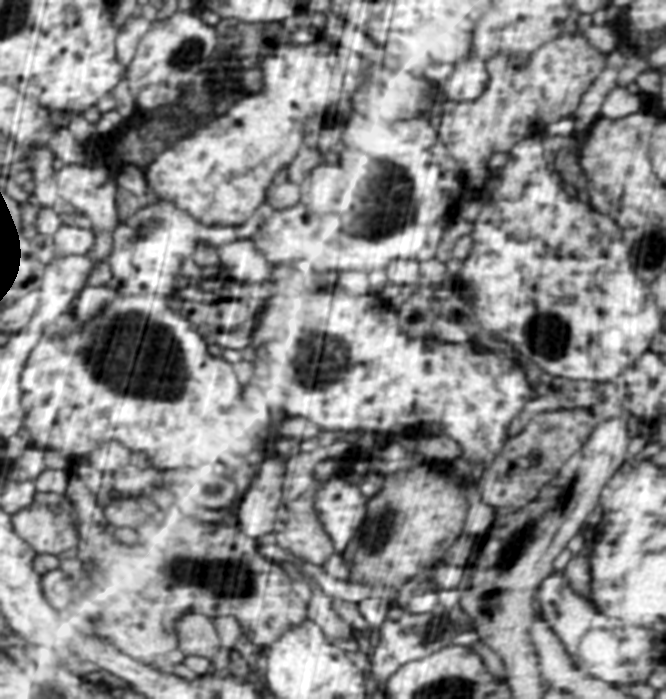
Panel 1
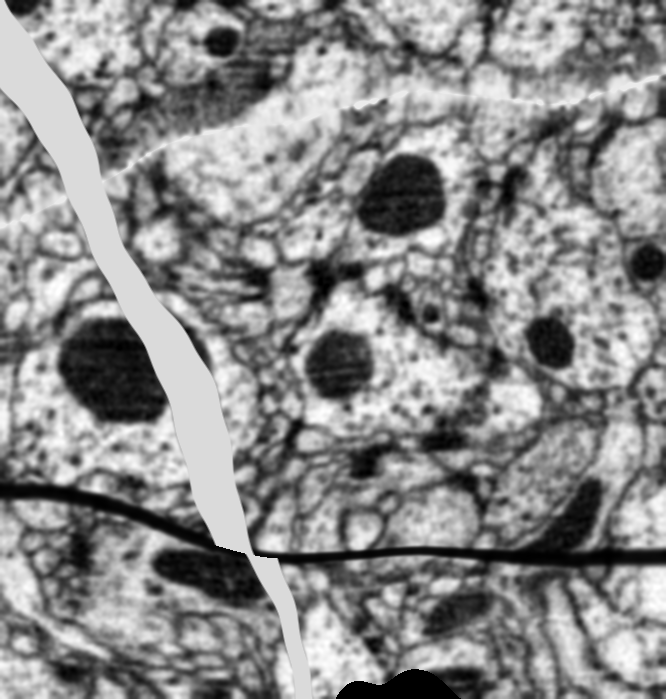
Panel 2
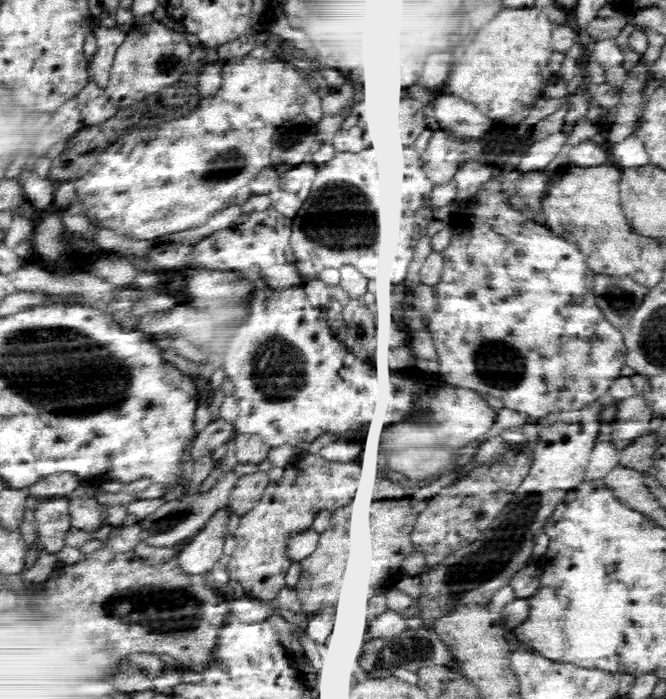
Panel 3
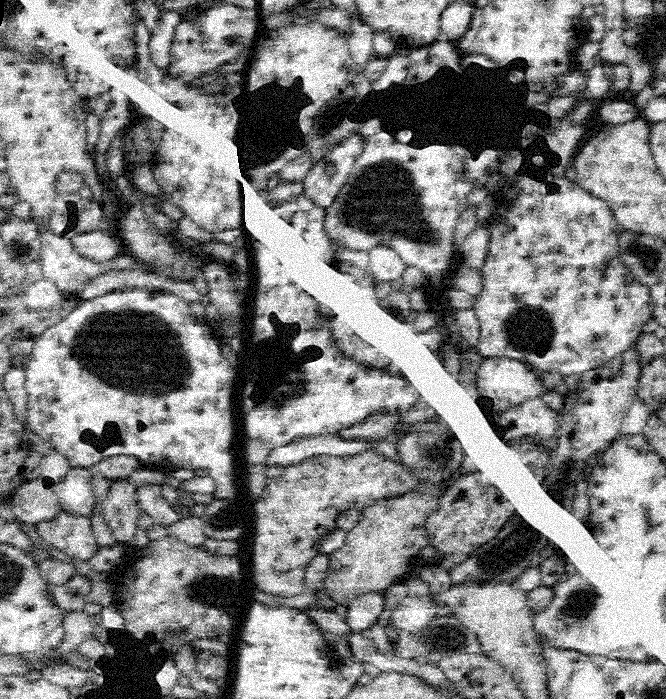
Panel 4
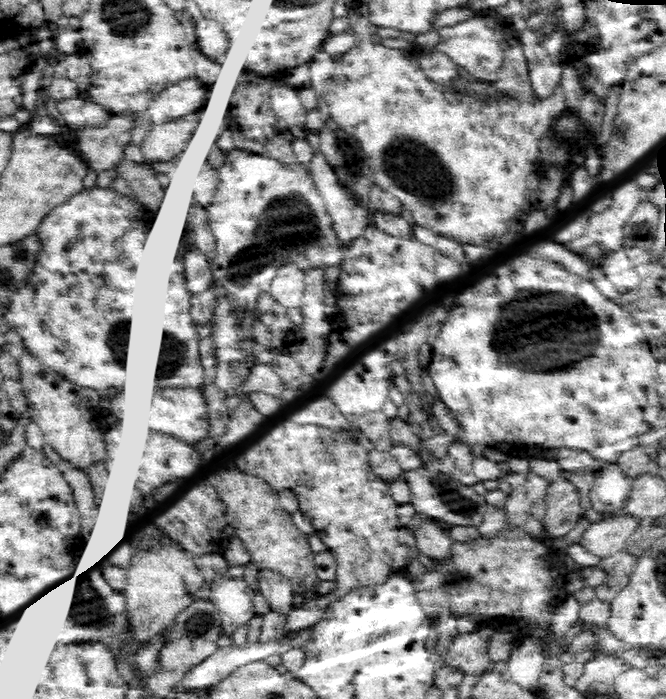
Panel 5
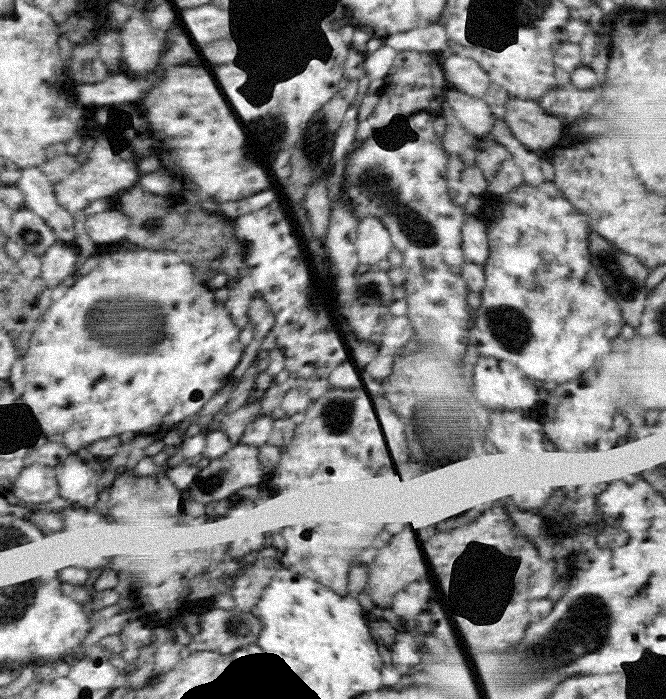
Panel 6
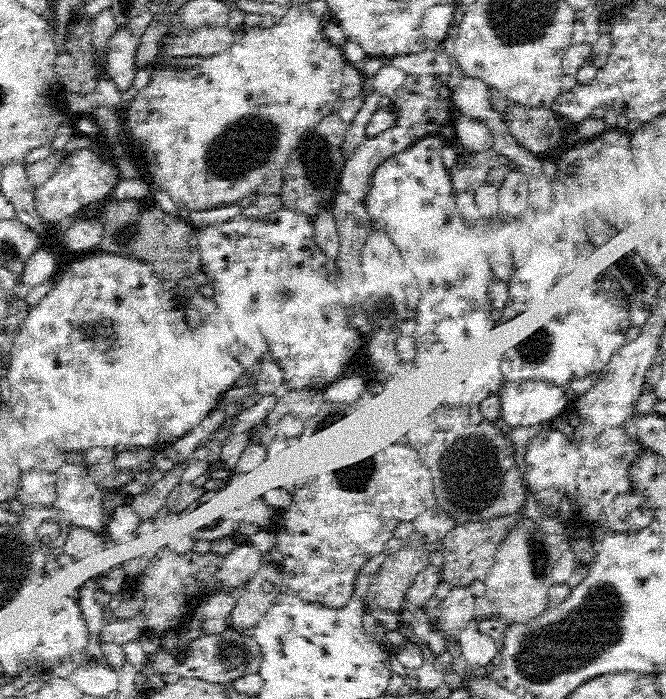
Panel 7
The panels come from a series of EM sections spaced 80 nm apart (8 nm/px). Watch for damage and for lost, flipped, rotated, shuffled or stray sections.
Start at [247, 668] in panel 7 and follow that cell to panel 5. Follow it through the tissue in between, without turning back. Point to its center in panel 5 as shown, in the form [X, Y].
[468, 652]

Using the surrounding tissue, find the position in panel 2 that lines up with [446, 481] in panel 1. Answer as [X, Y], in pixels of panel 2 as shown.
[460, 493]

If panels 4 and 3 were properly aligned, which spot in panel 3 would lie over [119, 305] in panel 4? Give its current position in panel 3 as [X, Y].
[32, 323]

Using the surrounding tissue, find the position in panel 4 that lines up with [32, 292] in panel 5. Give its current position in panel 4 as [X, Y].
[617, 285]

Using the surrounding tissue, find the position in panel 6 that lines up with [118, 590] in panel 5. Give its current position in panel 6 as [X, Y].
[541, 621]

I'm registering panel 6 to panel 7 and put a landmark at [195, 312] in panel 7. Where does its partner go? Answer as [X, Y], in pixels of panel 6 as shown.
[222, 294]

